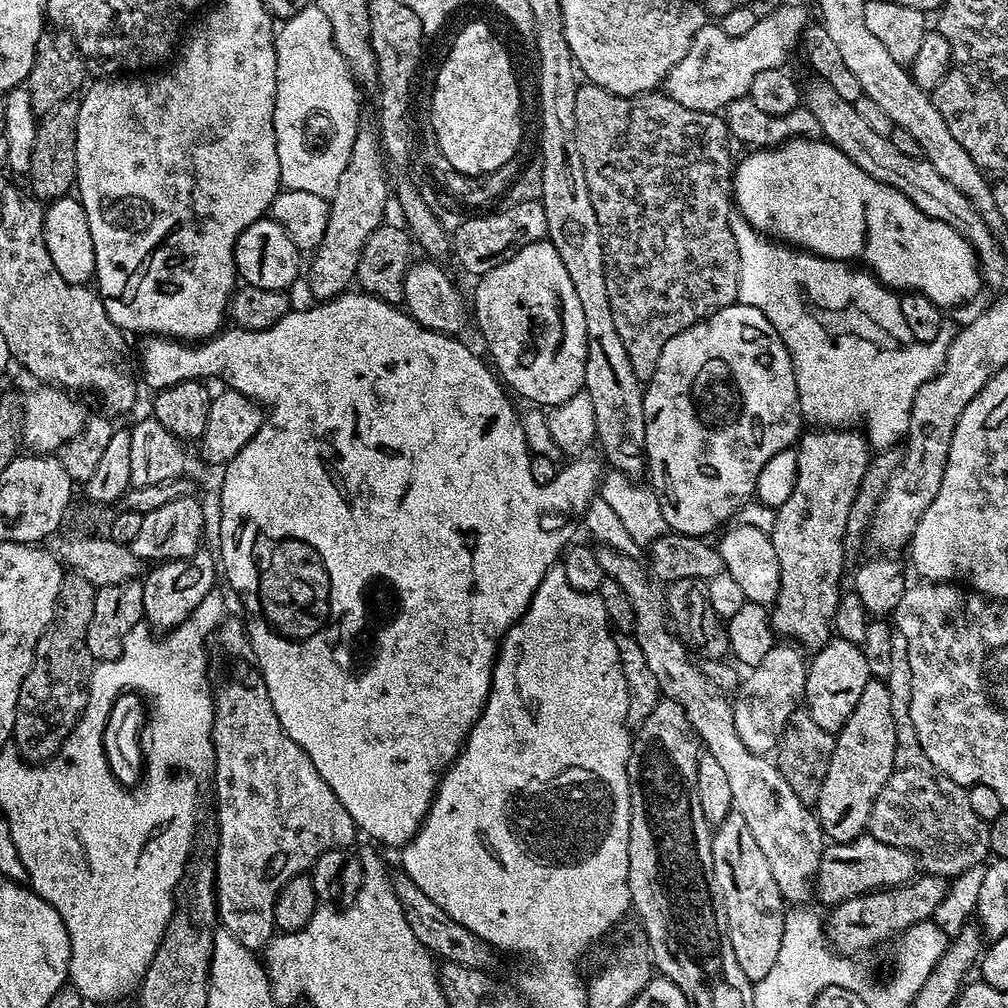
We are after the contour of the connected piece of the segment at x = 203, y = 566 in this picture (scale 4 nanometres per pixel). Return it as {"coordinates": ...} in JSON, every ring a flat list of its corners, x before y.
{"coordinates":[[201,550,185,560,165,560,157,563,142,580,142,606,144,607,144,620,147,627,152,630,164,628,171,630,177,628,182,622,190,618,190,614,216,587,218,580,218,560,207,550]]}

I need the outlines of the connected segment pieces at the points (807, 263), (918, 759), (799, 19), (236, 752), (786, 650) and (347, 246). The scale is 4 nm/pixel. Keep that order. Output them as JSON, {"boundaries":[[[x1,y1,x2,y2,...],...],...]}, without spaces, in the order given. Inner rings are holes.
{"boundaries":[[[742,218,733,219,732,233,740,259,739,303,762,310,770,326,778,330,778,338,782,338,794,366,801,417,821,429,852,430,862,426,869,445,876,450,899,445,908,435,914,394,939,374,949,337,941,334,929,344,918,342,910,334,906,318,902,318,900,296,885,288,871,271,855,272,851,263,827,260,777,242,757,232]],[[893,631,890,643,891,669,886,683,890,690,890,707,894,710,894,766,886,786,882,786,874,802,867,831,878,838,878,842,886,842,912,853,927,875,953,878,971,868,979,869,989,859,989,821,974,814,968,788,946,778,946,774,942,774,938,766,926,758,926,750,922,750,918,730,914,730,914,721,910,718,912,675,906,638,902,638,900,632]],[[784,4,769,16,761,15,754,30,741,36,726,34,719,23,706,22,702,30,698,30,690,50,686,50,686,58,682,58,664,79,663,91,690,110,719,113,730,102,747,96,750,82,754,82,754,77,762,74,762,70,787,65,792,47,801,43,809,23,808,12,800,4]],[[225,618,212,631,206,651,208,653,206,663,208,677,206,682,212,688,212,705,214,706,212,745,214,746,214,758,216,759,214,781,216,780,217,796,217,844,216,856,214,855,216,865,216,910,223,931,230,933,234,938,238,938,238,942,242,942,242,946,253,950,262,950,277,931,276,923,274,922,274,902,278,898,282,886,286,886,286,882,290,882,290,878,307,873,311,869,312,863,316,861,317,856,321,856,326,850,334,850,335,848,351,849,356,836,358,837,358,829,354,818,350,818,346,806,342,806,342,802,338,802,338,794,334,794,334,790,330,790,330,786,326,786,326,778,322,778,322,774,318,774,314,762,310,762,306,750,302,750,302,746,298,746,298,742,294,742,294,738,290,738,290,734,286,734,286,730,282,730,282,722,278,722,278,714,274,714,274,706,270,702,270,694,266,690,264,675,261,674,260,668,256,664,256,655,252,649,252,643,248,641,245,621,240,618,237,618,237,620]],[[792,642,773,643,766,658,762,658,762,662,758,662,747,673,748,677,741,682,736,692,736,700,734,696,731,701,734,730,738,732,738,738,742,738,746,750,759,756,775,753,776,743,782,738,782,730,786,730,786,718,790,718,790,714,794,714,803,701,807,673,805,653]],[[361,123,354,136,354,150,350,152,350,162,346,162,346,170,342,170,342,178,338,178,338,186,332,192,328,205,326,230,322,242,311,255,310,266,306,268,308,288,315,297,323,302,343,295,355,281,358,258,361,257,362,246,366,238,385,221,384,211,390,204,390,184,388,174,384,170,386,154,382,149,380,134,375,123]]]}

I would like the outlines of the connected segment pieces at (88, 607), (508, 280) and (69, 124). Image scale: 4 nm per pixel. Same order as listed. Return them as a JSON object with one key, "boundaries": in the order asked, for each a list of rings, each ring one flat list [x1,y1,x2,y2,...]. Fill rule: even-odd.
{"boundaries":[[[79,574,65,575,52,620,36,643,32,665,18,690,18,706,10,737,20,759,29,765,45,764,57,755,84,715,94,667,86,646,86,630,94,615,95,597,96,587,89,580]],[[547,239,540,240,518,250,506,262,479,277,475,284,476,324,484,335,484,344,492,355,491,363,499,379,513,393,516,391,518,395,525,396,532,400,528,402,536,406,555,406,581,392,586,366,586,317,582,314,582,302,578,302,578,293,570,282,570,274,566,274,566,266,562,266,562,258,558,258,558,250,554,250],[552,320,554,324,564,326,564,332,558,332,560,328,554,328,554,338,560,336,560,344,552,344]],[[73,98,58,102,39,117,34,146,30,154,30,166,26,179,32,183,32,192,37,201,51,202,59,196,69,195,76,183,76,147,78,146,78,110,80,100]]]}

